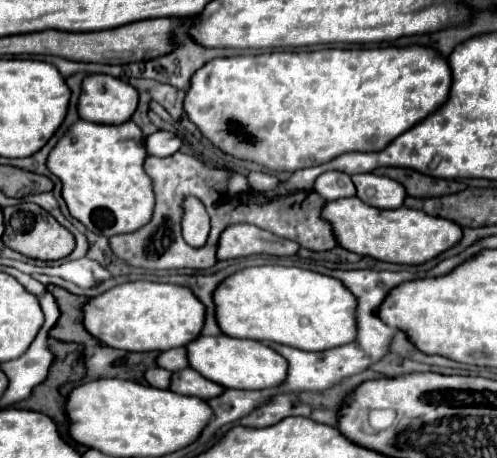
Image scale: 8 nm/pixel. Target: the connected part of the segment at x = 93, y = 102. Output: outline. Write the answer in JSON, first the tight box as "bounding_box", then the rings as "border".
{"bounding_box":[77,75,139,125],"border":[[[87,75],[81,83],[77,111],[93,123],[119,125],[137,109],[139,95],[127,81],[111,75]]]}

